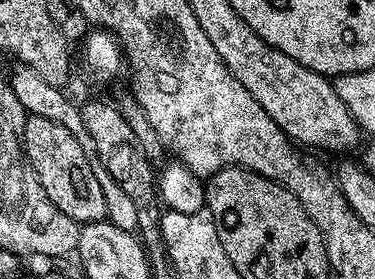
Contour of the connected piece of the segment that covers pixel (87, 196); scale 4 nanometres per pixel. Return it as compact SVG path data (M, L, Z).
M28 116L26 120L23 125L23 139L21 135L21 149L30 168L35 168L35 173L39 176L39 185L43 188L42 196L74 221L89 223L86 221L106 218L108 211L103 188L101 183L97 183L97 175L93 175L87 153L81 151L81 143L77 143L77 139L73 139L73 135L68 129L61 127L61 123L32 116Z

